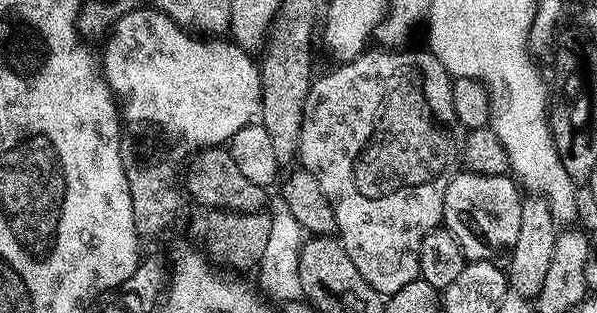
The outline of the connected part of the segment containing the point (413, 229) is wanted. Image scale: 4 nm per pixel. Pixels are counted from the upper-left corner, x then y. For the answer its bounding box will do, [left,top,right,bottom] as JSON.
[299,49,462,297]

